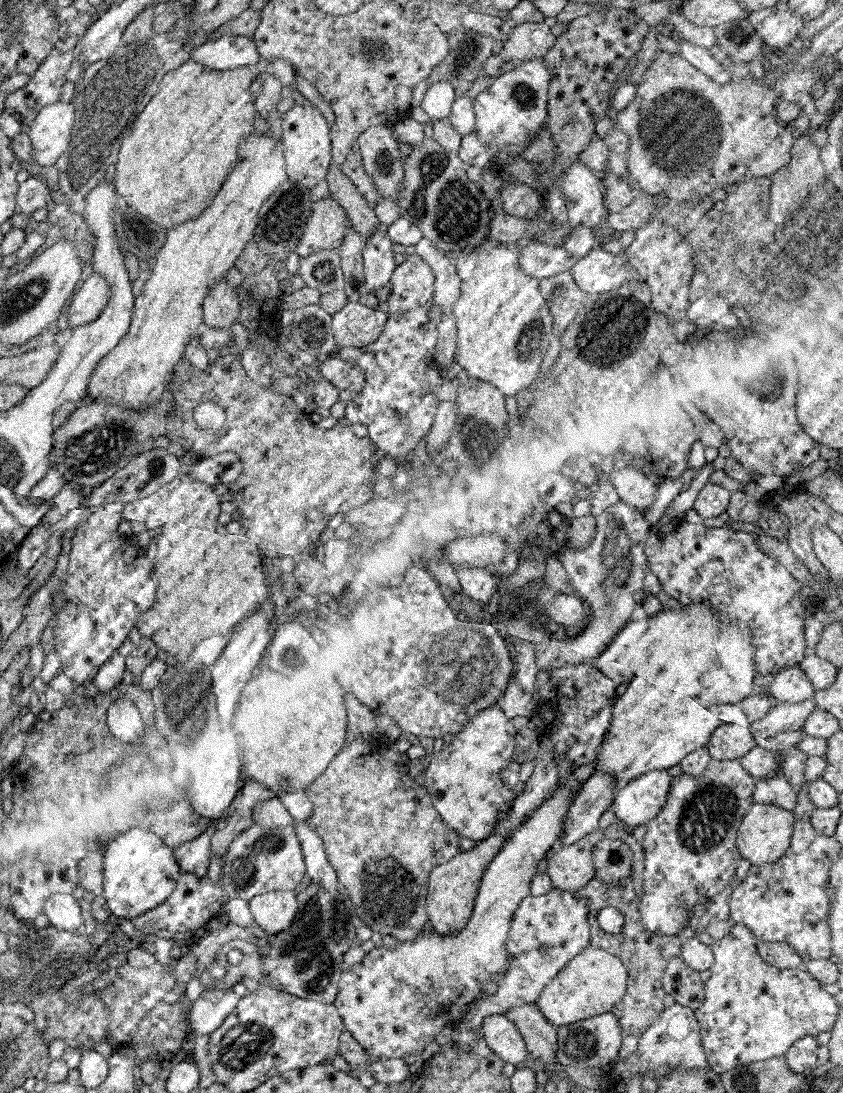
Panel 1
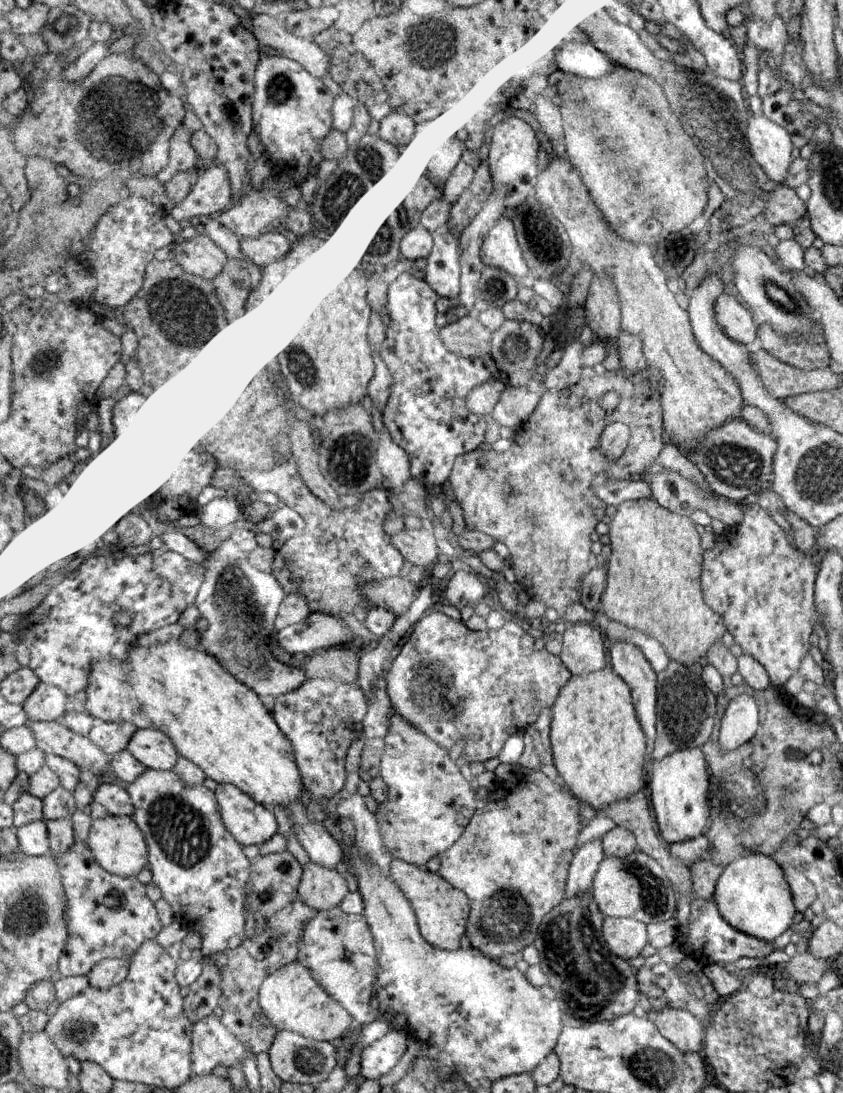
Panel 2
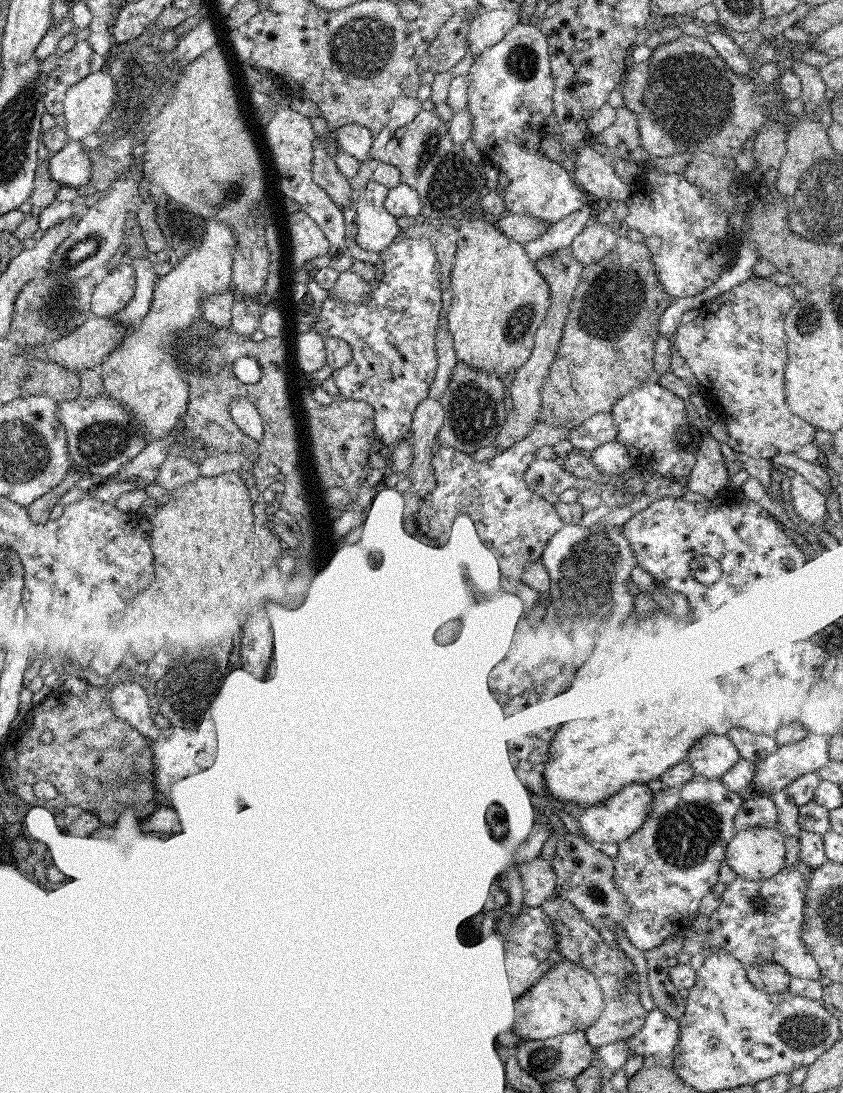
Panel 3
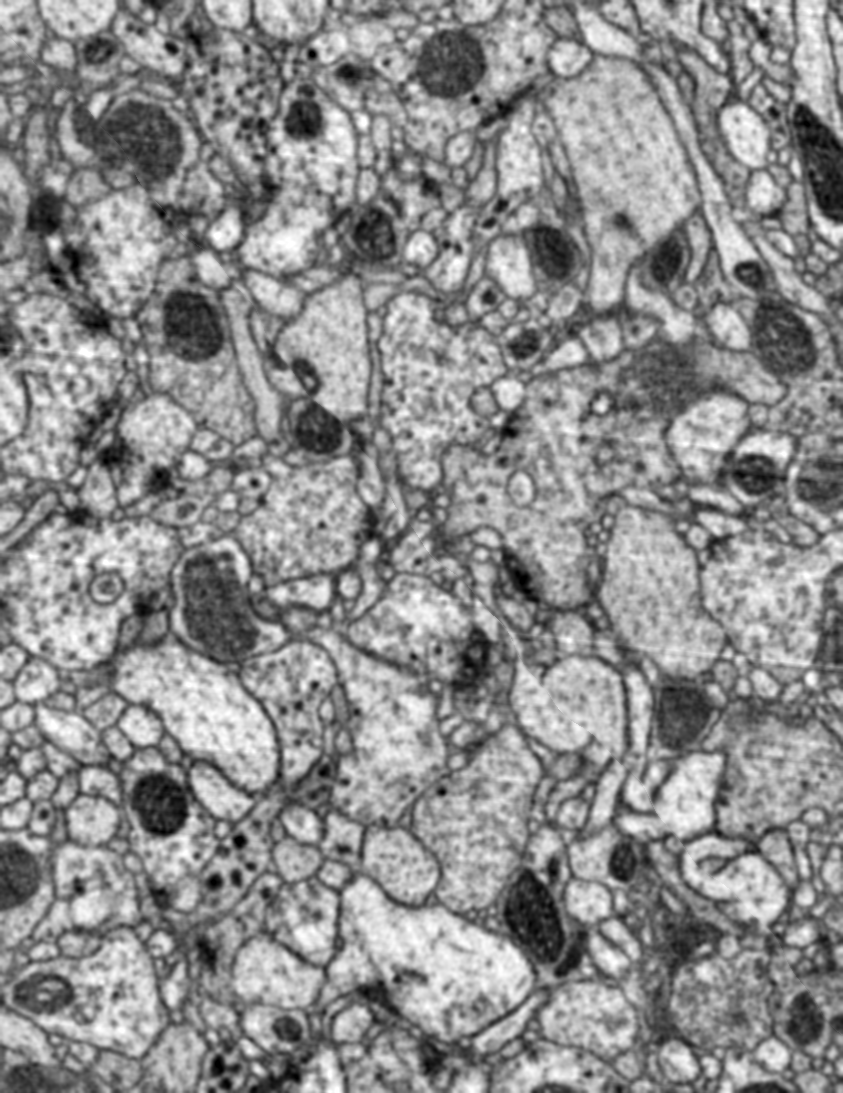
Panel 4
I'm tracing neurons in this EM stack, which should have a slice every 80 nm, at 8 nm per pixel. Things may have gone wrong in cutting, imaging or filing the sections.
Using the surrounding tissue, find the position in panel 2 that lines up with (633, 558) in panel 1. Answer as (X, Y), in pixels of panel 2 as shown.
(213, 587)

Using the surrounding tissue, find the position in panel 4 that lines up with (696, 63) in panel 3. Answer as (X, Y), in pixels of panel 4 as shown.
(133, 113)

